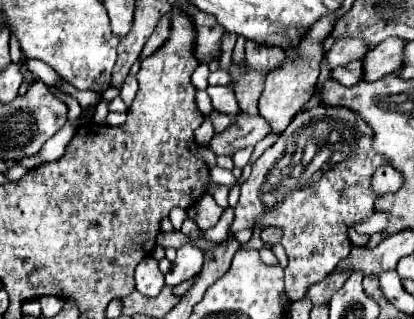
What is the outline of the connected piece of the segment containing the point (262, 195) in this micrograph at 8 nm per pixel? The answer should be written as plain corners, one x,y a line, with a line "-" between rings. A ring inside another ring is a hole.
314,107
300,111
280,139
264,151
264,155
252,165
250,177
240,185
240,201
234,209
234,231
252,229
252,225
274,225
282,229
282,245
288,255
285,268
285,291
291,301
306,295
308,287
328,277
334,267
348,257
352,249
348,229
374,213
376,193
370,189
370,179
378,165
386,159
372,149
372,129
346,107

